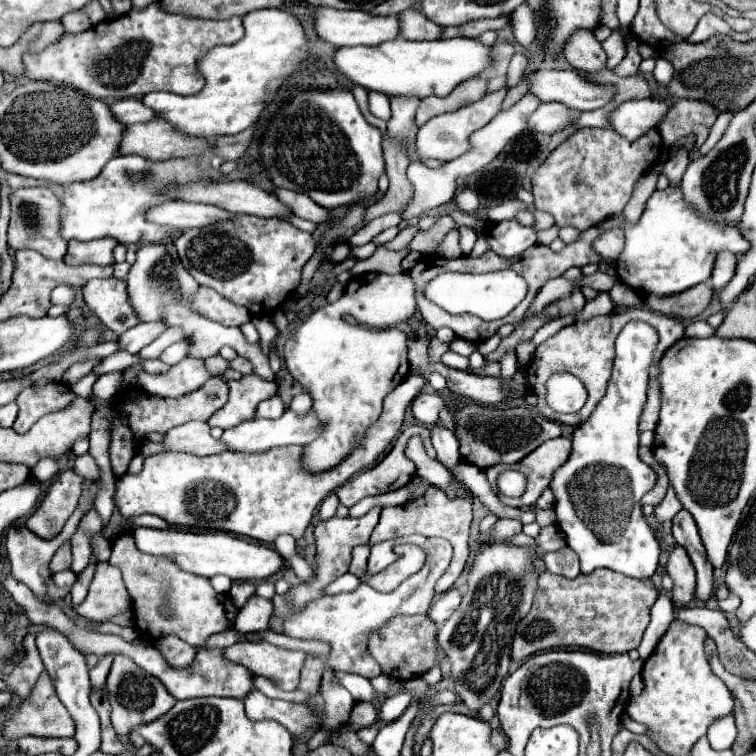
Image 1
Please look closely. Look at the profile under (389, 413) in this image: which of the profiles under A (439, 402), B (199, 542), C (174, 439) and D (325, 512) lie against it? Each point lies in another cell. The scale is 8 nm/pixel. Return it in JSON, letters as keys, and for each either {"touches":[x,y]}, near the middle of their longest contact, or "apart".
{"A":{"touches":[415,397]},"B":{"touches":[177,527]},"C":{"touches":[193,453]},"D":{"touches":[322,501]}}

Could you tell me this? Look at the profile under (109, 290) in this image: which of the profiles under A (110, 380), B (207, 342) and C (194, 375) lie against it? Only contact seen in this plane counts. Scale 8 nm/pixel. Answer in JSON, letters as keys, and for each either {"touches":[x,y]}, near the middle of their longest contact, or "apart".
{"A":"apart","B":{"touches":[130,303]},"C":"apart"}

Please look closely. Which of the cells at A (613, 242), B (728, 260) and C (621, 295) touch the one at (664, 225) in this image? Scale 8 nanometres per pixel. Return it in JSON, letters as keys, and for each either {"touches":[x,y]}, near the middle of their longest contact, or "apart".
{"A":{"touches":[624,239]},"B":{"touches":[716,256]},"C":{"touches":[630,286]}}

